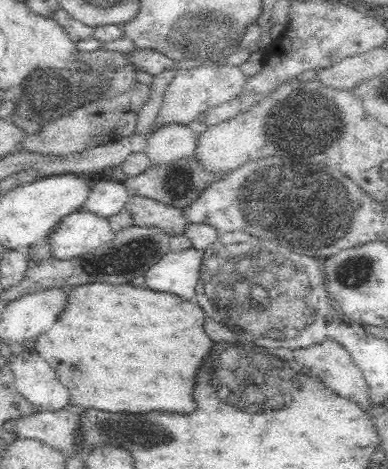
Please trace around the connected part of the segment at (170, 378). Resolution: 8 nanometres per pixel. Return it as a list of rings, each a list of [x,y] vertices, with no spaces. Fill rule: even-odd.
[[[84,280],[72,290],[71,297],[68,307],[64,308],[53,328],[31,343],[69,390],[70,405],[105,413],[138,415],[169,412],[191,414],[198,409],[193,390],[197,382],[195,374],[215,351],[215,342],[204,329],[207,316],[203,307],[195,300],[183,299],[171,292],[155,292],[145,286],[136,287],[130,282],[116,285]]]

